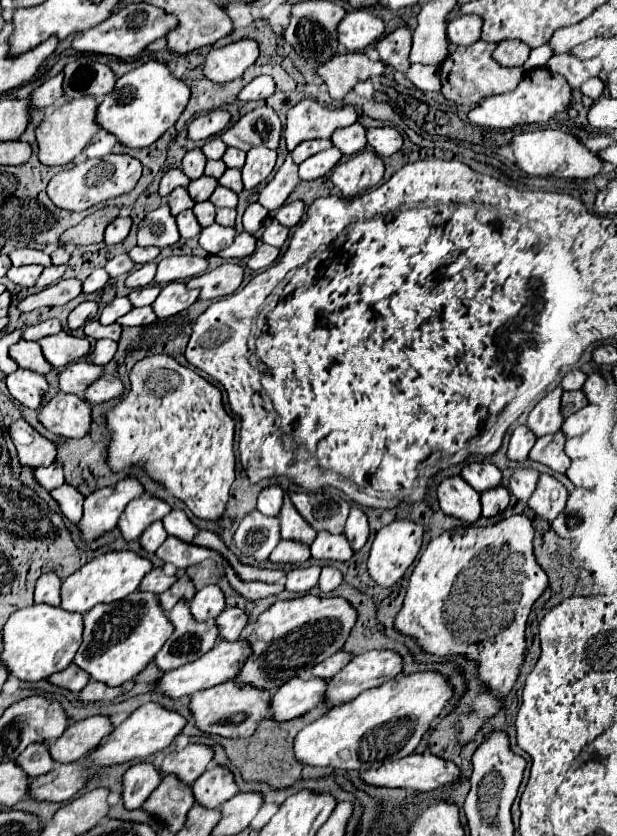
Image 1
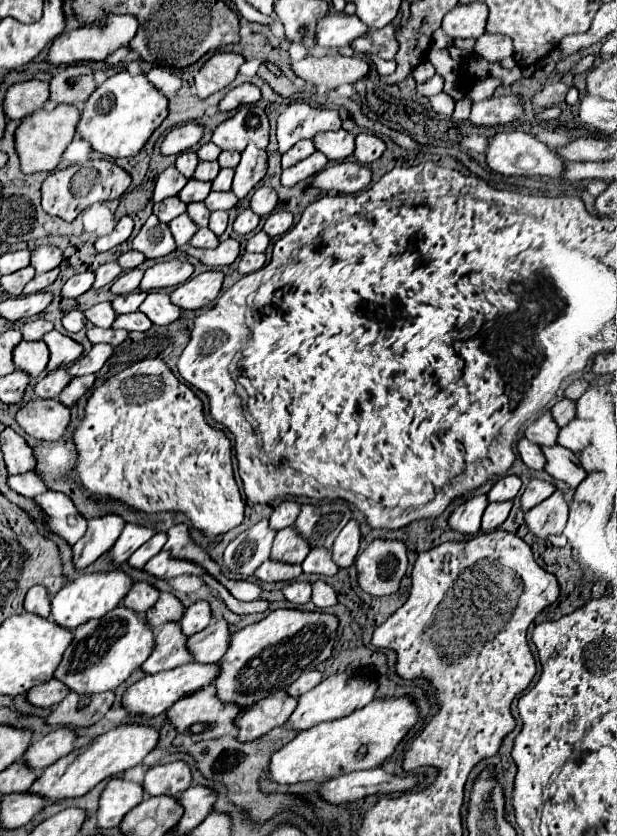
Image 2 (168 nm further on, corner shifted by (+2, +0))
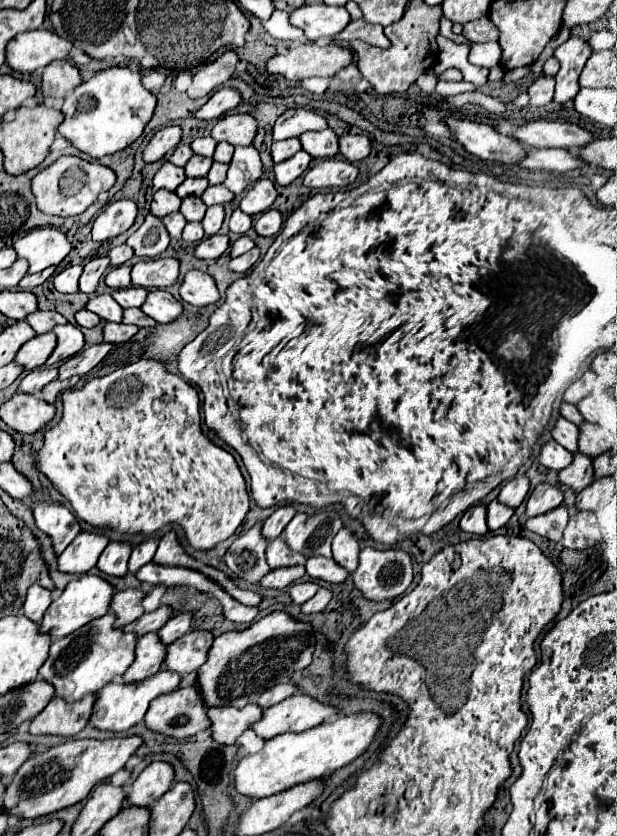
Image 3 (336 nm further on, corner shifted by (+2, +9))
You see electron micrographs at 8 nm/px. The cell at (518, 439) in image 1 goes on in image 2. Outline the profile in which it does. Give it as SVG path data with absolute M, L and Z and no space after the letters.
M520 438L520 442L518 442L518 454L520 454L520 458L524 460L524 464L526 464L528 468L544 470L544 466L546 466L546 456L542 454L542 448L540 448L538 444L532 444L530 440Z

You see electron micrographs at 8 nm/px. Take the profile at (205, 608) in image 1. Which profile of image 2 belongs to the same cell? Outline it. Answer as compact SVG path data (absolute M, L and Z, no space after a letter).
M202 600L202 602L192 604L192 606L184 612L184 618L180 620L180 630L182 630L184 636L192 636L192 634L204 630L210 622L212 622L210 604Z

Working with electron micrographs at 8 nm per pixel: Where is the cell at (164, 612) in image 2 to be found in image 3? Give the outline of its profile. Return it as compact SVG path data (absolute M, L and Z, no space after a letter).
M160 605L156 611L150 611L150 613L144 613L140 619L136 619L134 623L126 625L124 631L134 631L140 635L146 635L146 633L152 633L152 631L160 631L160 627L166 625L166 621L172 617L172 607L170 605Z

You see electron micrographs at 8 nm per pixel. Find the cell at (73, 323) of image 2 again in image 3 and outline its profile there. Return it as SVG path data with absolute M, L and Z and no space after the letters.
M80 309L80 311L76 313L76 323L78 323L80 327L94 327L94 325L100 323L100 317L94 315L94 313L88 311L88 309Z

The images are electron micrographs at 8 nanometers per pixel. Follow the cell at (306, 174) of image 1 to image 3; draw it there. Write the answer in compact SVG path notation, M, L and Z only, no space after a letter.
M298 151L290 159L276 163L274 165L274 173L276 173L274 181L280 185L290 185L296 177L300 177L310 167L310 161L312 161L312 157L306 151Z

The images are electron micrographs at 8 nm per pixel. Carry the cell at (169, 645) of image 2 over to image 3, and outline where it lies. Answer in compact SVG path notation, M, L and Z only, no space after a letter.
M156 633L142 635L136 643L136 659L124 673L124 681L142 681L160 671L166 659L166 645L158 639Z

